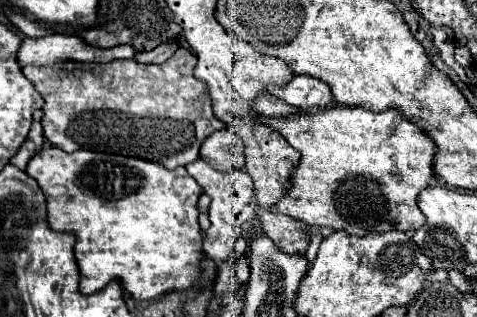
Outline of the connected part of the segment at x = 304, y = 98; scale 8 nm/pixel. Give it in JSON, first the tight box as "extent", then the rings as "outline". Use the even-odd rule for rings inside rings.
{"extent":[267,75,331,111],"outline":[[[293,75],[285,85],[267,85],[269,93],[303,111],[319,111],[331,105],[331,91],[321,79]]]}

